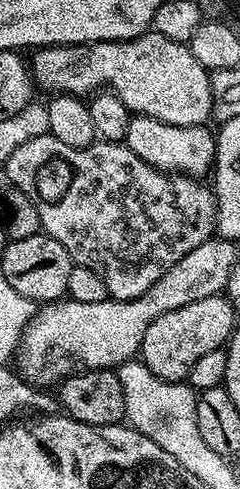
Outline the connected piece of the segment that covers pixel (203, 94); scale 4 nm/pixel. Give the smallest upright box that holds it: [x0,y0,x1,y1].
[28,31,212,127]

